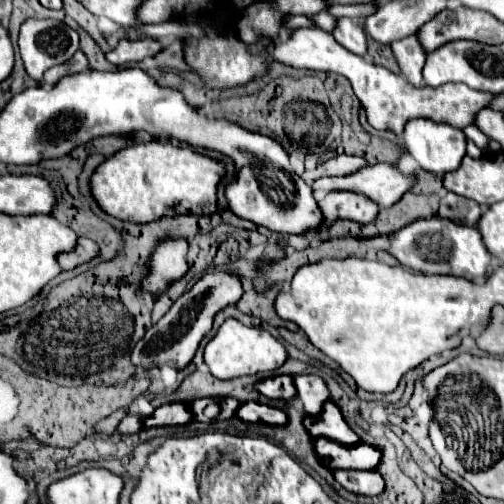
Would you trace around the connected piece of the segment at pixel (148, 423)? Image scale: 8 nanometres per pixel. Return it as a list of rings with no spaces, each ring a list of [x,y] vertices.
[[[169,403],[153,411],[153,415],[143,419],[143,427],[169,427],[169,425],[185,425],[191,421],[189,409],[183,403]]]

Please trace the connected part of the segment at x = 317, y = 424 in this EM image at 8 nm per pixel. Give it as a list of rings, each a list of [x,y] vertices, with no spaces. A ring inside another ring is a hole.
[[[327,401],[321,415],[315,417],[305,417],[303,419],[303,427],[307,429],[307,433],[311,437],[317,435],[325,435],[327,439],[337,439],[339,443],[351,445],[351,443],[359,443],[359,437],[351,431],[351,427],[345,423],[341,411],[337,409],[337,405],[333,401]]]

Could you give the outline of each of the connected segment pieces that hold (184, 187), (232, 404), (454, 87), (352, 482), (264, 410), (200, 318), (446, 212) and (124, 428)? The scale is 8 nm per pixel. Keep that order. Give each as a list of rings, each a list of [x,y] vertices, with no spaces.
[[[149,141],[149,143],[133,143],[125,149],[107,157],[91,175],[89,187],[97,205],[111,217],[131,221],[131,223],[149,223],[159,219],[161,215],[179,215],[179,213],[197,213],[209,215],[217,209],[217,183],[223,177],[223,165],[199,155],[187,147],[177,147],[171,141]]]
[[[221,399],[219,407],[221,407],[221,413],[217,415],[217,419],[229,419],[229,417],[233,417],[235,409],[239,407],[239,403],[235,399]]]
[[[305,27],[305,29],[295,29],[289,37],[283,41],[273,39],[271,45],[265,47],[267,55],[293,69],[309,69],[309,71],[333,71],[349,79],[349,83],[355,89],[355,95],[359,97],[361,105],[367,111],[369,125],[377,131],[393,131],[395,135],[403,135],[403,127],[409,119],[413,117],[425,117],[435,123],[449,123],[453,127],[467,127],[473,123],[473,115],[481,111],[485,105],[489,105],[489,99],[493,97],[491,93],[481,93],[473,91],[461,83],[449,83],[441,87],[415,87],[411,85],[403,75],[395,75],[389,69],[373,63],[371,59],[363,55],[355,55],[347,51],[343,45],[339,45],[331,33],[319,29],[319,27]]]
[[[335,469],[333,477],[347,491],[355,495],[379,495],[385,489],[385,483],[377,471],[361,469]]]
[[[243,403],[237,409],[237,417],[249,423],[267,423],[267,425],[285,425],[287,415],[281,409],[261,405],[261,403]]]
[[[213,271],[213,273],[205,273],[187,293],[183,293],[173,307],[137,341],[137,345],[133,347],[129,361],[135,367],[143,367],[143,369],[155,369],[155,367],[163,367],[169,365],[173,369],[185,369],[201,339],[211,331],[213,319],[219,311],[223,311],[229,305],[237,305],[239,299],[243,297],[245,289],[243,289],[243,279],[239,273],[229,273],[229,271]]]
[[[447,193],[447,195],[441,199],[439,215],[445,217],[445,219],[453,219],[453,223],[477,227],[479,219],[481,219],[481,207],[479,207],[479,203],[475,203],[473,199],[465,199],[465,197]]]
[[[127,415],[117,427],[119,433],[137,433],[139,429],[141,429],[141,417],[135,417],[135,415]]]

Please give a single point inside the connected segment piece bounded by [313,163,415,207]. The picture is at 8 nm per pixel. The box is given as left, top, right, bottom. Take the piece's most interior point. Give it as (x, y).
(383, 183)

